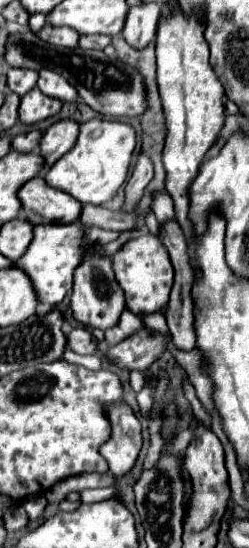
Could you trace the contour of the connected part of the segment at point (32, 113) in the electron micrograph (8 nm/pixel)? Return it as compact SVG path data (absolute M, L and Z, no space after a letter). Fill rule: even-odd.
M34 87L34 91L28 91L28 95L22 97L18 115L24 125L34 125L38 121L44 121L46 117L56 115L60 107L62 107L60 99L52 99Z

